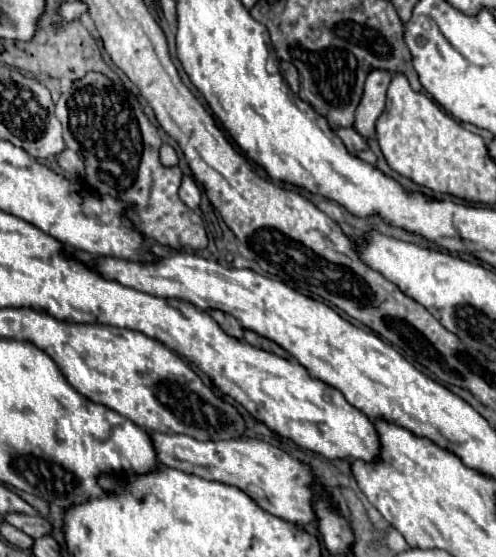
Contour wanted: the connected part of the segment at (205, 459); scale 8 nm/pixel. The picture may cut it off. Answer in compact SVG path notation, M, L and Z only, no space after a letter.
M153 432L151 442L161 466L177 468L187 474L195 474L205 480L235 486L255 500L265 512L283 518L287 522L307 524L313 522L311 494L317 490L311 486L313 474L305 464L293 460L281 448L271 446L259 438L237 438L237 440L195 440L185 434L163 434Z

